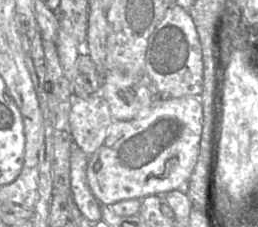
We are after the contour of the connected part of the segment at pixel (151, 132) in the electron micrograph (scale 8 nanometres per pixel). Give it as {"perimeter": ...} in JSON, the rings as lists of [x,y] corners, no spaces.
{"perimeter":[[[201,95],[167,100],[154,100],[142,117],[129,121],[114,120],[102,146],[88,157],[86,177],[94,197],[102,205],[111,206],[127,199],[144,199],[169,193],[187,184],[196,166],[203,126]]]}

